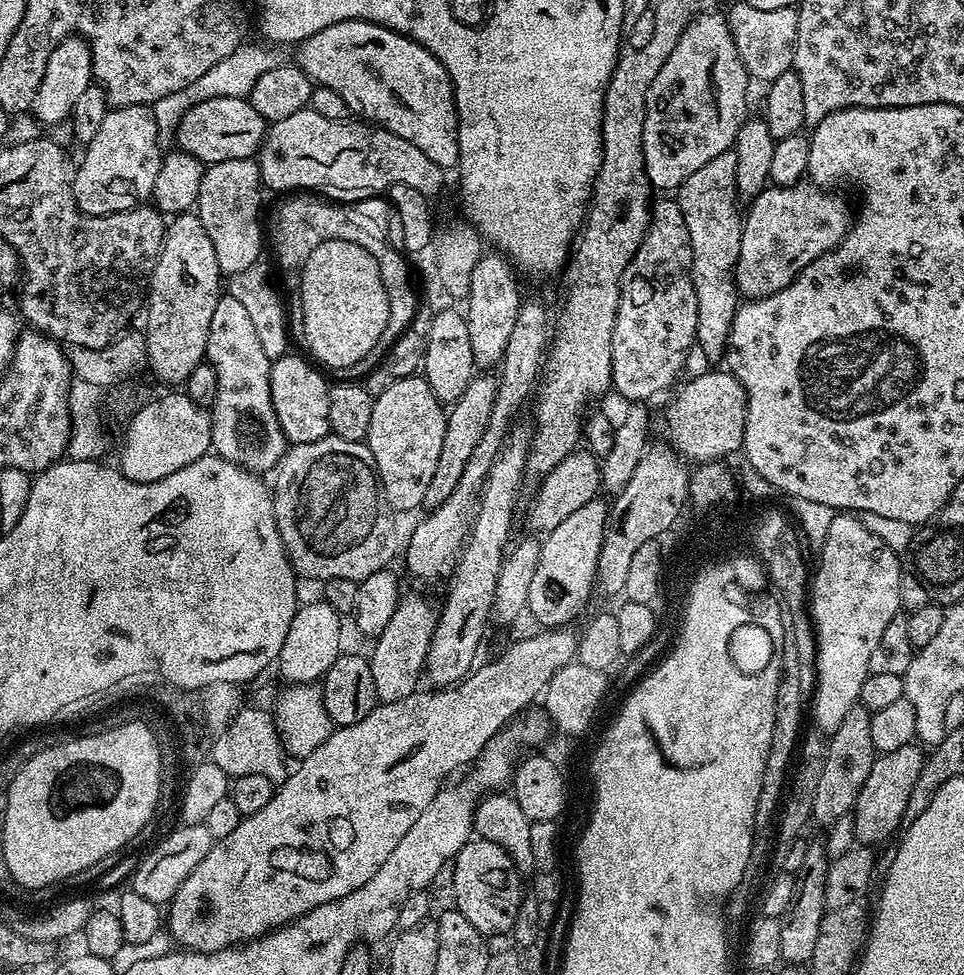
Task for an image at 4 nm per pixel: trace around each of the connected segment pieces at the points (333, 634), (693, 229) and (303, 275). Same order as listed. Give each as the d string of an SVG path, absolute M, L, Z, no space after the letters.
M316 598L309 604L302 604L292 613L286 644L282 646L278 657L280 676L284 679L285 685L319 681L342 655L342 647L340 648L342 617L334 610L334 606L327 604L323 598Z
M735 151L723 152L716 158L706 162L701 169L696 170L680 185L676 192L676 201L682 210L686 228L690 233L692 254L692 281L695 286L695 296L698 298L698 326L696 327L697 347L710 360L723 359L731 341L732 324L739 311L740 295L735 281L735 269L738 251L741 249L741 230L743 223L736 216L737 156Z
M327 240L305 256L298 275L300 324L304 327L304 340L312 351L311 359L325 369L355 369L360 360L378 346L378 338L382 338L382 330L386 330L386 318L390 318L378 262L354 242Z

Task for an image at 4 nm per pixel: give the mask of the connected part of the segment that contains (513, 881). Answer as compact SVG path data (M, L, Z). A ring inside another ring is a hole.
M473 838L462 846L451 868L452 888L456 891L455 911L462 913L479 932L511 933L526 892L520 889L522 877L506 850L489 840Z

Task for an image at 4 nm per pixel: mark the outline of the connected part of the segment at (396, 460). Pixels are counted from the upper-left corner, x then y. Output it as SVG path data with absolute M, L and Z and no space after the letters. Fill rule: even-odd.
M417 374L394 382L388 390L373 399L374 414L370 414L370 430L367 446L370 454L374 454L376 472L380 475L380 487L384 489L384 497L393 513L412 512L423 505L426 489L430 487L430 478L438 467L438 453L442 450L442 437L446 434L448 413L445 405L430 390L423 375Z

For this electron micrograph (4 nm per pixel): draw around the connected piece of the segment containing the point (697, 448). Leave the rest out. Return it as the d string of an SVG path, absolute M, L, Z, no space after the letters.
M721 370L704 372L682 384L675 389L676 397L669 402L664 416L671 447L688 462L708 462L713 458L728 458L724 456L731 452L739 453L744 446L748 417L748 395L742 382L731 372Z

